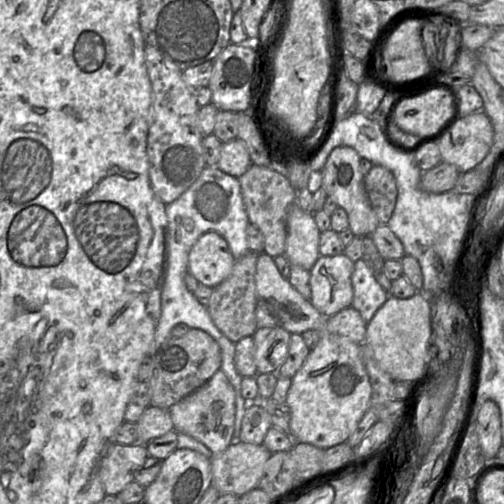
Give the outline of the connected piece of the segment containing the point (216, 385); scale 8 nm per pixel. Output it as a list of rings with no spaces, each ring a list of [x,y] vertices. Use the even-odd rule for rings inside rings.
[[[221,369],[205,384],[172,405],[169,411],[174,425],[173,430],[202,442],[214,455],[221,454],[235,441],[235,391]]]

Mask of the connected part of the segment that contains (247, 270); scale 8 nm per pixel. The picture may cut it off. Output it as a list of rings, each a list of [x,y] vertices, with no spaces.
[[[249,251],[236,259],[231,274],[213,288],[207,309],[215,326],[232,342],[254,335],[256,320],[256,284],[255,273],[258,259],[257,252]]]

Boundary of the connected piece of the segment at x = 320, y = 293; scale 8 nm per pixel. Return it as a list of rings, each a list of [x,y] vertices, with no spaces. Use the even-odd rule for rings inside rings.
[[[344,253],[320,255],[310,269],[310,301],[324,317],[351,307],[354,264]]]

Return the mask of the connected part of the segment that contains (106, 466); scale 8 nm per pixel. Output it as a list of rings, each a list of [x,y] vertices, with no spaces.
[[[114,443],[101,467],[101,481],[107,495],[117,495],[130,482],[148,457],[146,445]]]

